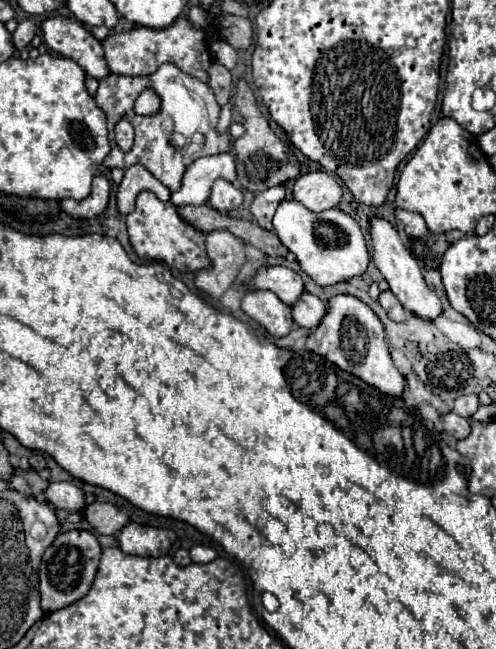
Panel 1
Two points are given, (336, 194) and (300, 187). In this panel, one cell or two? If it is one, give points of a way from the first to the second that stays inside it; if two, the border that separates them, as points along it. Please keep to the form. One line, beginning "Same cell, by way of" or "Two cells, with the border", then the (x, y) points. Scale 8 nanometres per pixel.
Same cell, by way of (330, 191)

